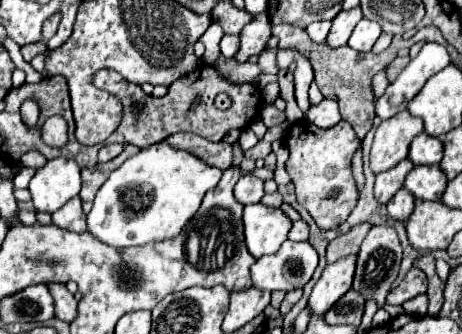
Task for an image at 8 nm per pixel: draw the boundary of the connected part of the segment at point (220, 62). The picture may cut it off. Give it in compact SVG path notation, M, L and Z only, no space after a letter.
M220 56L214 62L216 68L220 68L220 72L234 84L244 84L244 82L254 82L258 78L258 74L262 72L258 64L246 62L246 64L238 64L234 60L226 60L224 56Z

